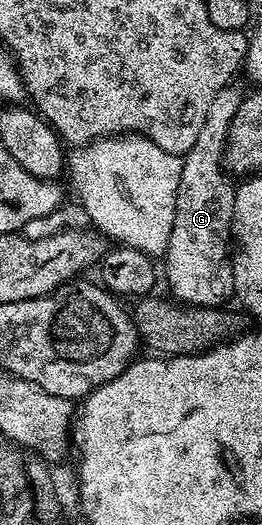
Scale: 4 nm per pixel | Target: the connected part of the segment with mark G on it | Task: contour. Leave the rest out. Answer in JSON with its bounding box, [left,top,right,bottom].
[161,83,244,309]

